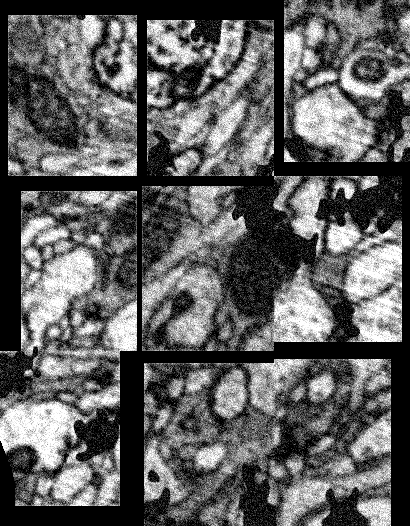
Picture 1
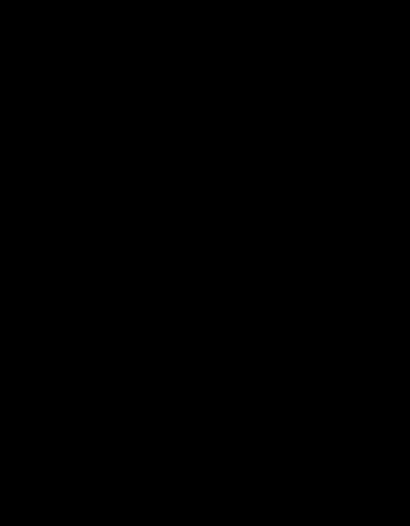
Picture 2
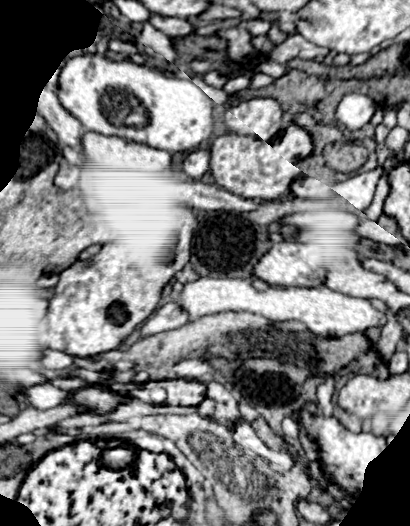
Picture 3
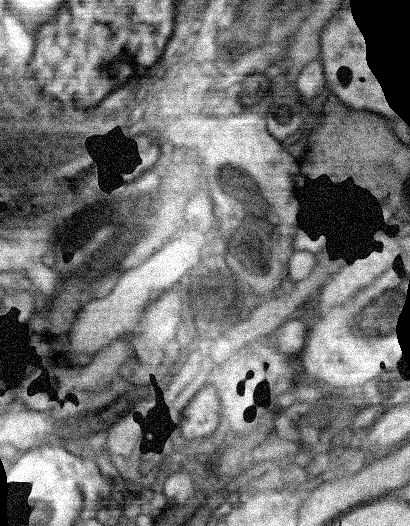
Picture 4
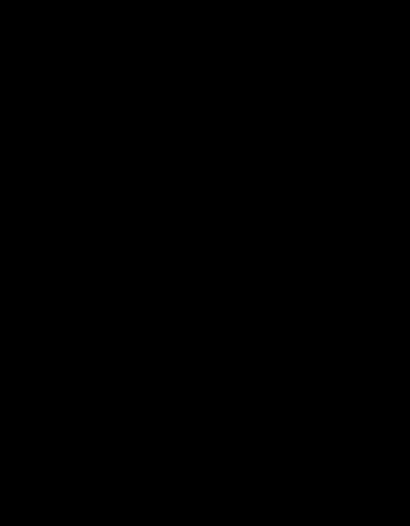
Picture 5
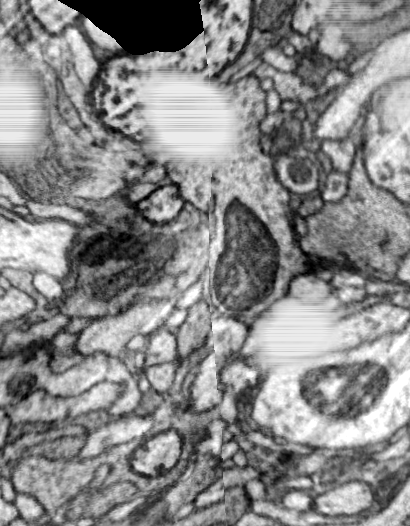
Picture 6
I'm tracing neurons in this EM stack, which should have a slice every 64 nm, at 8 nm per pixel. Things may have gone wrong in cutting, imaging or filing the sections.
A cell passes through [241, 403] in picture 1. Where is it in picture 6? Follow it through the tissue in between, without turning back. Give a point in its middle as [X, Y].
[161, 453]

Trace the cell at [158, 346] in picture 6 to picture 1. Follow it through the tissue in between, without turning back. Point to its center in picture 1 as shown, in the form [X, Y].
[186, 310]

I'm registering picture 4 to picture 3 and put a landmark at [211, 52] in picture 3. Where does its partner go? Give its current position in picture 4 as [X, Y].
[325, 425]

